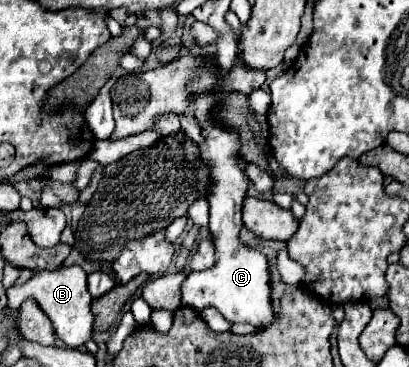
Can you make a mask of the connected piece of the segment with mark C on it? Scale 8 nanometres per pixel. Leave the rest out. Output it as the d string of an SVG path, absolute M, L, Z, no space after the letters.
M212 70L200 72L196 78L186 82L186 90L194 102L194 118L198 120L200 132L204 142L198 144L202 162L210 168L210 190L208 190L208 204L210 204L210 232L216 242L216 266L190 272L182 282L182 306L194 308L202 312L204 308L216 308L226 320L230 322L248 322L256 328L266 326L274 320L274 310L270 304L270 276L268 276L268 260L262 252L246 248L238 232L242 228L242 204L248 196L248 176L242 168L240 160L240 140L238 132L232 128L222 126L214 116L214 108L220 104L218 100L218 76Z

